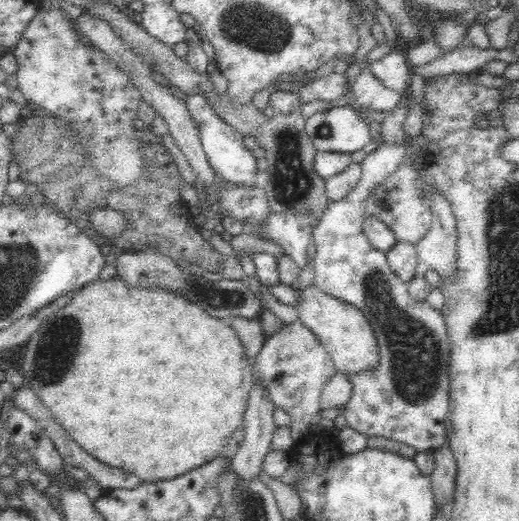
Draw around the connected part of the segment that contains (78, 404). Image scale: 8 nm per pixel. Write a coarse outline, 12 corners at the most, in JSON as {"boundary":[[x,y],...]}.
{"boundary":[[118,276],[18,368],[142,482],[214,460],[252,362],[227,319]]}

